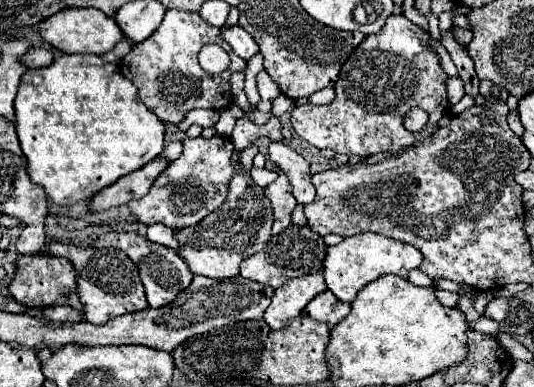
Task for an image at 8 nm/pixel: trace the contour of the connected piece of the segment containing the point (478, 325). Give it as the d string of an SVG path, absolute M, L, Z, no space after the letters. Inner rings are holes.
M480 317L478 321L472 321L468 323L470 329L476 329L476 331L484 331L484 333L498 333L498 323L492 321L492 319L486 319L486 317Z

